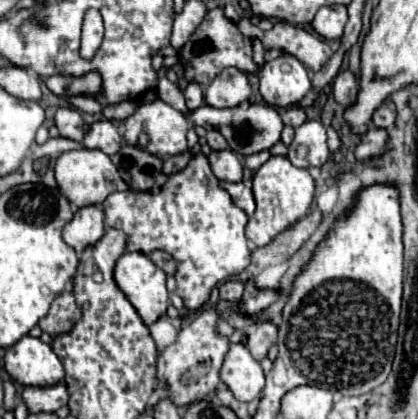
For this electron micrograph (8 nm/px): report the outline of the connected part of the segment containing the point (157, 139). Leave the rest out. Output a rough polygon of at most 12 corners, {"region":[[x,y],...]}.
{"region":[[160,98],[124,120],[126,142],[160,158],[188,148],[184,114]]}

